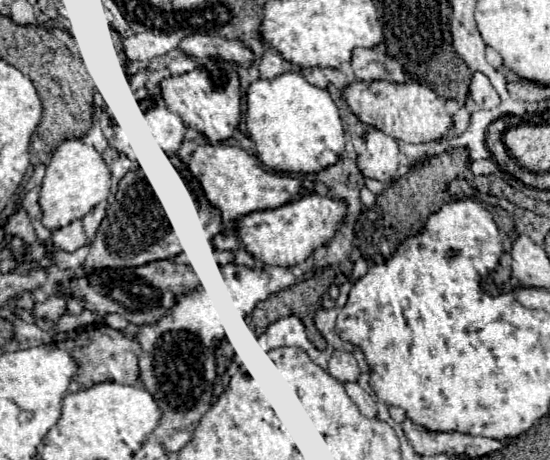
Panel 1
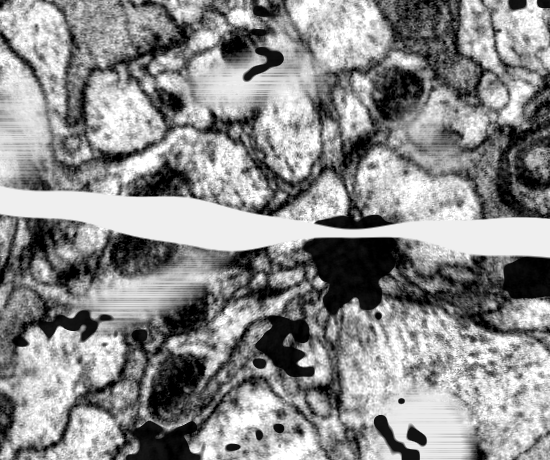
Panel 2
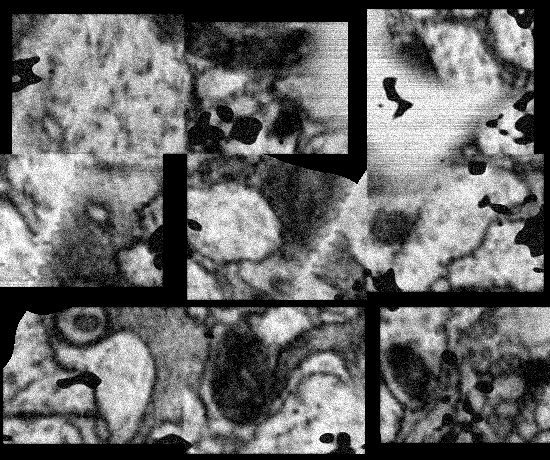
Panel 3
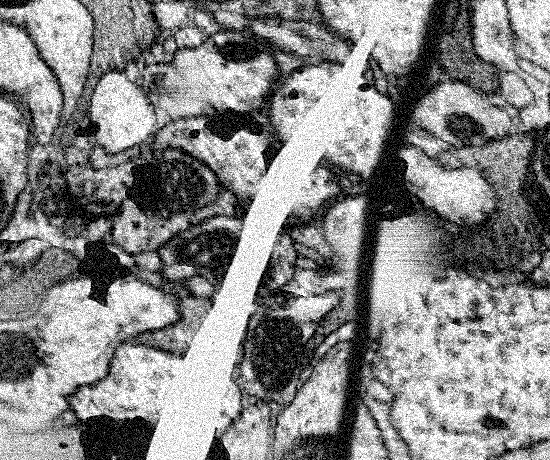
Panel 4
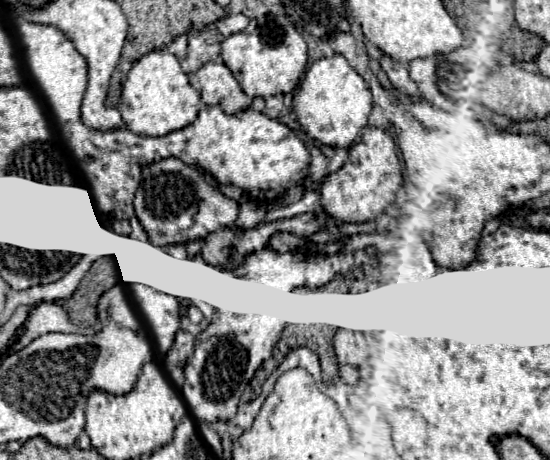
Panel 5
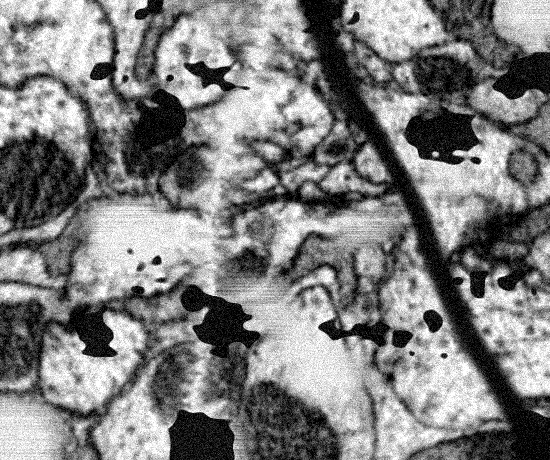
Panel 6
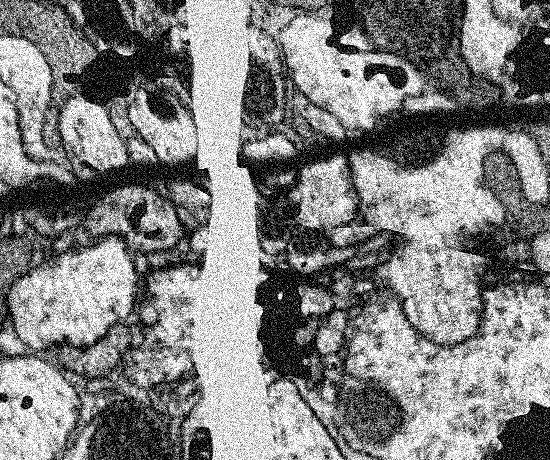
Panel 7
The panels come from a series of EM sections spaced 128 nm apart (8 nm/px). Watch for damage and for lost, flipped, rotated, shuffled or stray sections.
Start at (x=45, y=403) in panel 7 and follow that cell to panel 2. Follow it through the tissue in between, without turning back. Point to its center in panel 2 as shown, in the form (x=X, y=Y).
(x=93, y=442)

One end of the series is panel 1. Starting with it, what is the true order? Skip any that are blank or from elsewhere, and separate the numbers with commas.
1, 3, 4, 2, 5, 6, 7

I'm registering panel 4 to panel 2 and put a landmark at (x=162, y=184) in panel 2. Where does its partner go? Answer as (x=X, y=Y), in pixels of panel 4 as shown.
(x=171, y=172)

